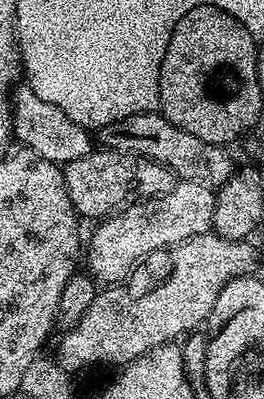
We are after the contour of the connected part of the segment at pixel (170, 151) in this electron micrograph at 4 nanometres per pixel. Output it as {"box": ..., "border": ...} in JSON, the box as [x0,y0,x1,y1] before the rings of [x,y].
{"box":[97,111,237,191],"border":[[[159,111],[125,115],[113,123],[102,125],[97,130],[97,141],[104,149],[131,153],[134,157],[147,157],[151,161],[161,163],[166,169],[172,169],[179,181],[201,183],[202,185],[207,185],[213,191],[218,190],[219,186],[224,185],[231,177],[231,174],[236,172],[237,169],[237,165],[231,162],[231,157],[227,154],[228,150],[224,146],[205,143],[205,139],[197,139],[197,135],[189,135],[189,131],[181,131],[181,127],[169,123],[169,119],[165,119],[162,112]]]}

